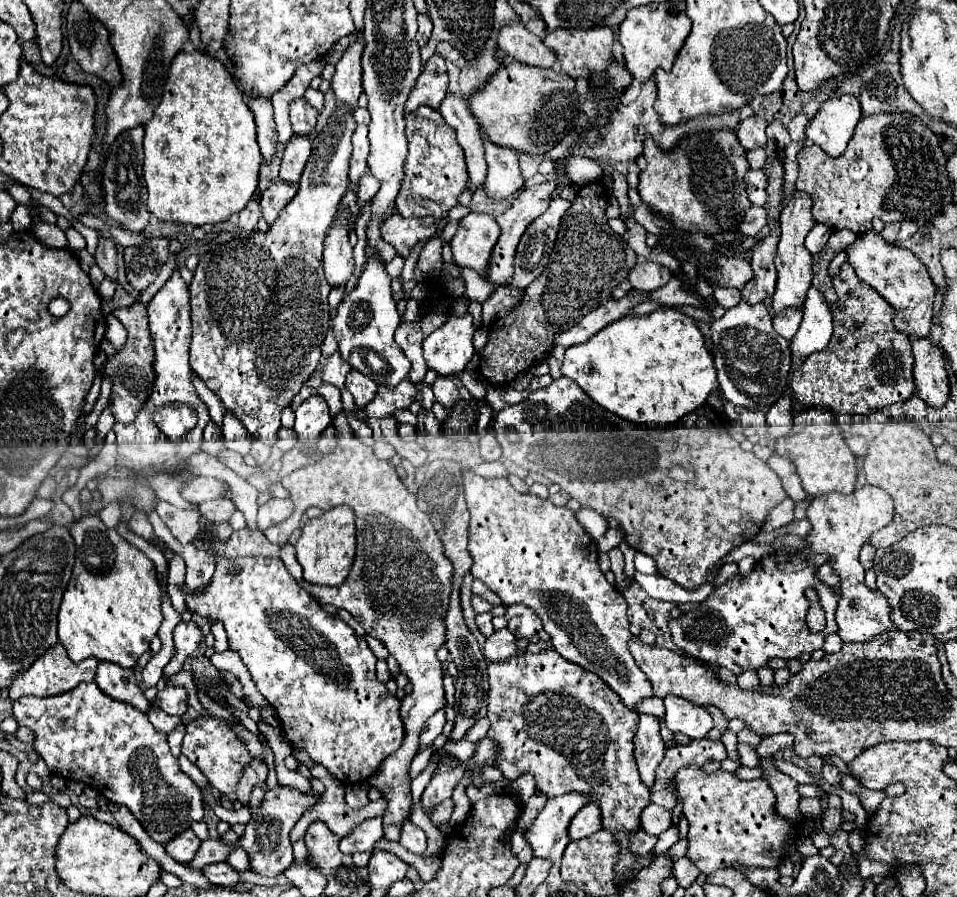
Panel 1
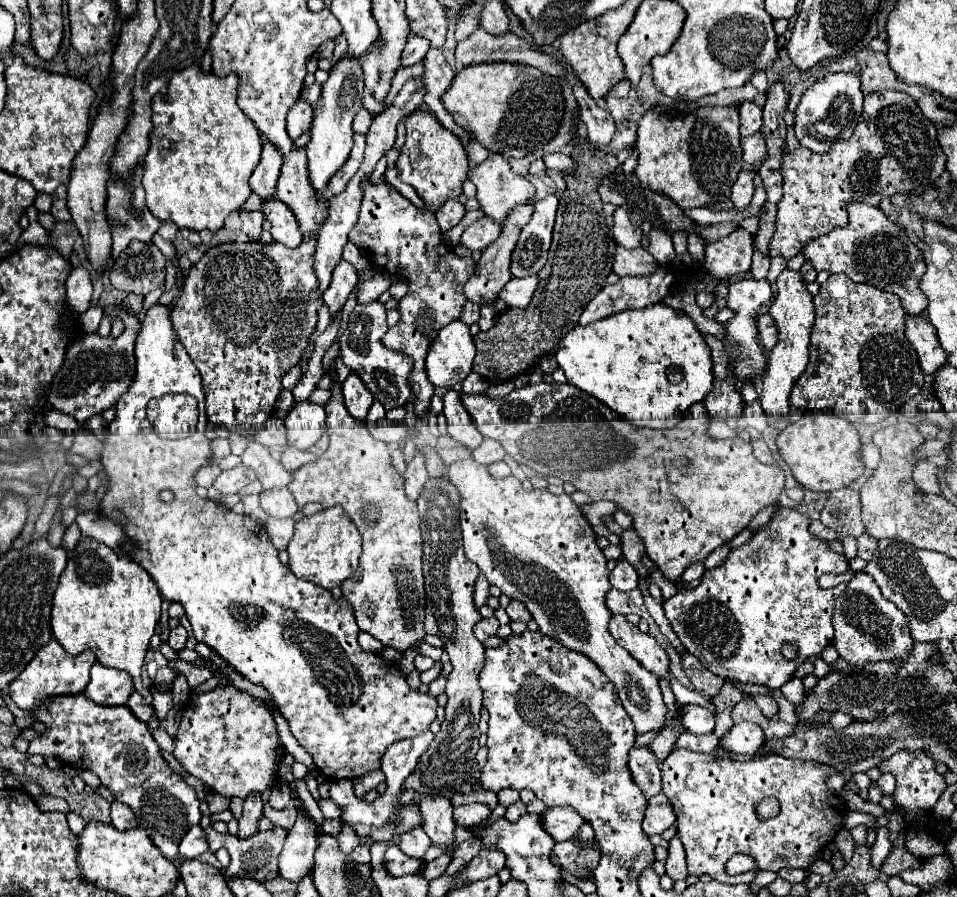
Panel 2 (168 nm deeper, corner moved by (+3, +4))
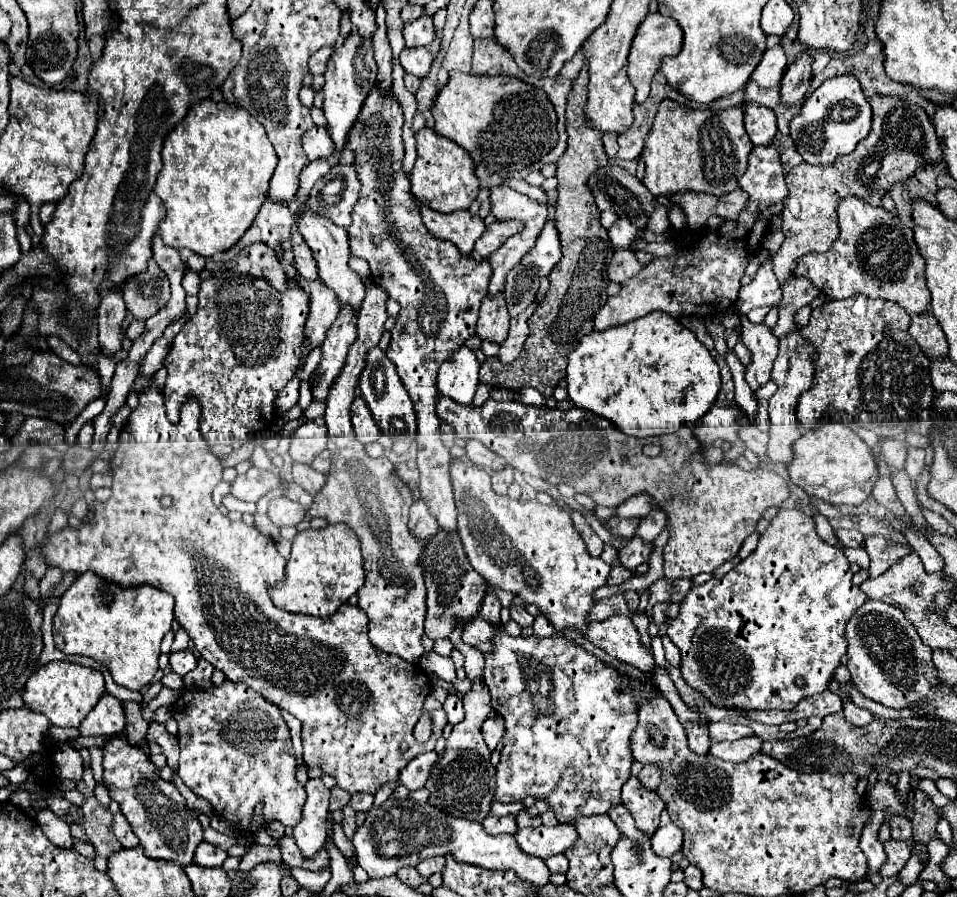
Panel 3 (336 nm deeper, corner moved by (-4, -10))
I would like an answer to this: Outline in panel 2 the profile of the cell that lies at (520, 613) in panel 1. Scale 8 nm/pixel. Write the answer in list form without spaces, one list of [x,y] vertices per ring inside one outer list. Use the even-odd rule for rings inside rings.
[[[511,600],[505,610],[507,610],[507,614],[509,614],[509,618],[511,618],[513,622],[529,622],[529,620],[531,620],[529,610],[527,610],[519,600]]]

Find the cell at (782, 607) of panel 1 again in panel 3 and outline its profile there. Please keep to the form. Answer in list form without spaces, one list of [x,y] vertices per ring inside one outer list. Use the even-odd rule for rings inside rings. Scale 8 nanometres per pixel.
[[[790,508],[790,510],[782,510],[772,518],[770,526],[766,528],[764,534],[760,534],[758,538],[758,546],[756,550],[742,560],[736,568],[732,568],[728,574],[724,574],[722,578],[712,578],[700,586],[694,586],[686,598],[680,602],[680,612],[678,616],[670,622],[668,626],[668,638],[680,648],[680,672],[682,678],[688,682],[690,688],[694,688],[696,692],[704,694],[706,700],[712,706],[720,706],[720,708],[734,708],[734,710],[792,710],[802,698],[806,696],[814,696],[820,694],[824,690],[828,690],[830,680],[834,678],[834,670],[840,666],[842,656],[846,654],[846,622],[850,622],[854,610],[858,610],[858,606],[862,606],[866,602],[866,596],[862,594],[862,590],[858,586],[852,584],[852,570],[850,570],[850,562],[846,560],[844,552],[836,546],[830,546],[828,542],[824,542],[814,528],[814,520],[812,516],[808,516],[806,512],[798,510],[798,508]],[[802,678],[804,686],[800,688],[796,684],[796,680]]]

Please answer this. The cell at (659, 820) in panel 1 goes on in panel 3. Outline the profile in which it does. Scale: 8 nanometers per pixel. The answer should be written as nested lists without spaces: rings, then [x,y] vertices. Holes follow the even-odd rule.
[[[674,824],[662,826],[652,836],[652,850],[662,858],[672,858],[682,848],[682,830]]]

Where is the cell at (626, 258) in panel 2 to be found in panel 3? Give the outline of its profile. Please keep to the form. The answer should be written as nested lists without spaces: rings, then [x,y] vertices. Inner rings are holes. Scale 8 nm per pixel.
[[[616,250],[614,252],[614,258],[608,266],[608,278],[612,282],[618,282],[618,284],[624,284],[628,278],[632,278],[638,270],[642,268],[642,264],[636,260],[634,252],[632,250]]]

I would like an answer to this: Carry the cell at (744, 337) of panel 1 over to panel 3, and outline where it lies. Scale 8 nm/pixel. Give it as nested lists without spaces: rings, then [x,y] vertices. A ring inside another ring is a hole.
[[[768,256],[764,262],[760,262],[760,268],[754,274],[752,282],[740,290],[738,308],[742,314],[748,314],[758,306],[774,306],[780,302],[780,298],[780,284],[772,272],[772,256]]]

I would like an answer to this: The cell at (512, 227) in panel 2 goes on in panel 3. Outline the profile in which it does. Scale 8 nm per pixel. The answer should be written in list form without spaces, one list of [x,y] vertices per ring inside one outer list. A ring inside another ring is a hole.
[[[498,294],[492,298],[486,296],[480,306],[480,318],[476,324],[478,338],[502,344],[508,338],[508,320],[510,320],[510,314],[506,310],[504,294]]]

